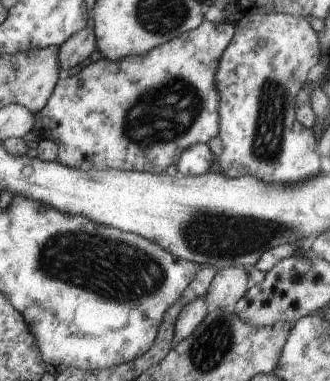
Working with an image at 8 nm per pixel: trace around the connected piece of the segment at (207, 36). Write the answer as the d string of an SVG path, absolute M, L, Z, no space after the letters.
M205 19L200 27L177 36L145 55L121 61L99 59L77 75L61 78L41 115L39 138L53 141L59 149L56 163L76 169L119 169L120 171L164 174L189 147L207 144L220 131L220 92L216 87L217 67L236 36L234 23L212 23Z

